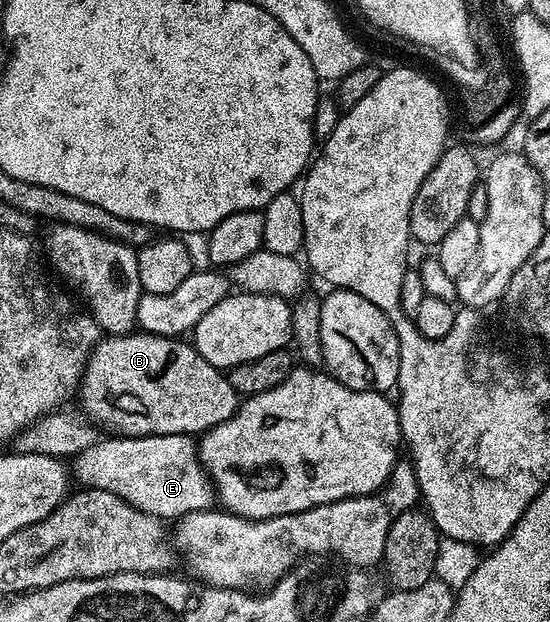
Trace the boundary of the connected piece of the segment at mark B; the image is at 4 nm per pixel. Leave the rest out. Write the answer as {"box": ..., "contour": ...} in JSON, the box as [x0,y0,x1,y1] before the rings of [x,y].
{"box":[80,331,239,437],"contour":[[[134,331],[128,335],[109,335],[98,341],[85,374],[81,376],[80,412],[102,430],[122,437],[154,437],[155,435],[200,435],[211,427],[237,414],[239,395],[231,387],[228,376],[215,368],[188,340],[157,337],[153,333]]]}

